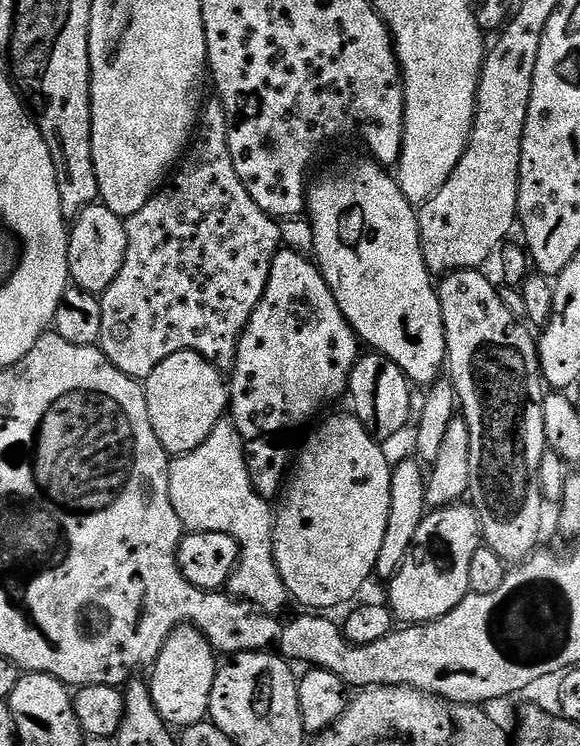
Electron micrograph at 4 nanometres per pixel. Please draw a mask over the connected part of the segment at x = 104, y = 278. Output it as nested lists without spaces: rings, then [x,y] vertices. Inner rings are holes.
[[[102,202],[86,206],[71,221],[68,234],[68,274],[75,287],[103,294],[118,278],[118,270],[122,270],[122,262],[126,262],[126,223],[114,210],[110,210]]]

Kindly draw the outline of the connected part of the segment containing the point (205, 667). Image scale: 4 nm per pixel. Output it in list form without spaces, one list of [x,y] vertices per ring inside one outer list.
[[[181,624],[170,634],[170,638],[166,638],[155,664],[150,668],[154,706],[165,724],[183,730],[201,723],[208,716],[210,690],[214,690],[217,671],[217,653],[212,643],[196,628]]]

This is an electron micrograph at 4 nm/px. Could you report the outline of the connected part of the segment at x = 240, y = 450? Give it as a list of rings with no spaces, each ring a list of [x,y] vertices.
[[[225,418],[210,430],[210,438],[198,446],[198,450],[190,450],[190,454],[177,456],[168,465],[170,478],[170,502],[174,502],[174,510],[183,522],[188,532],[217,532],[230,534],[240,547],[240,560],[236,569],[228,579],[226,588],[238,600],[244,600],[253,608],[265,614],[280,614],[284,603],[289,603],[290,597],[282,582],[282,574],[278,574],[278,566],[274,562],[274,546],[272,545],[272,526],[274,523],[274,508],[265,497],[257,494],[246,466],[244,443],[238,430],[232,425],[231,419]]]

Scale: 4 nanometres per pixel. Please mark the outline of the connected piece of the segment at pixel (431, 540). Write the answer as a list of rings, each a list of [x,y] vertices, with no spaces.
[[[461,502],[448,508],[437,508],[429,511],[418,526],[418,534],[402,562],[402,566],[391,580],[387,581],[388,597],[386,603],[392,609],[393,617],[401,625],[428,624],[432,620],[442,618],[458,606],[470,594],[470,562],[474,558],[474,550],[482,547],[480,535],[480,519],[472,509],[471,503]]]

